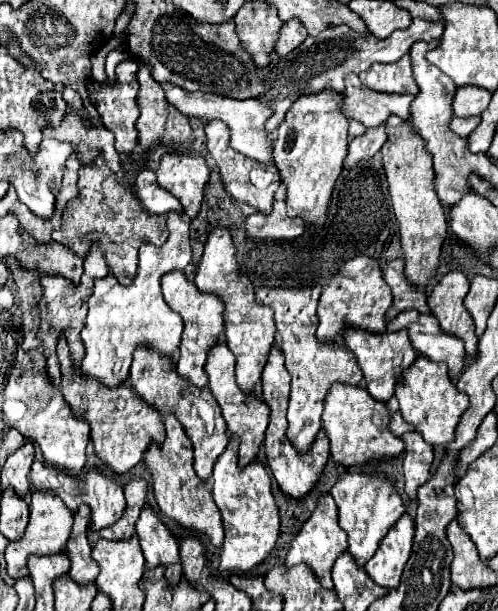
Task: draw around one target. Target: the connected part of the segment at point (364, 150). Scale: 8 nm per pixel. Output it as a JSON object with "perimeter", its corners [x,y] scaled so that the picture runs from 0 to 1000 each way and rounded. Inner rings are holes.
{"perimeter":[[[773,206],[741,209],[737,219],[729,219],[721,226],[709,226],[705,236],[701,236],[701,252],[693,259],[693,278],[705,278],[725,262],[737,262],[737,259],[753,255],[765,245],[765,239],[773,236],[773,229],[777,229]]]}

